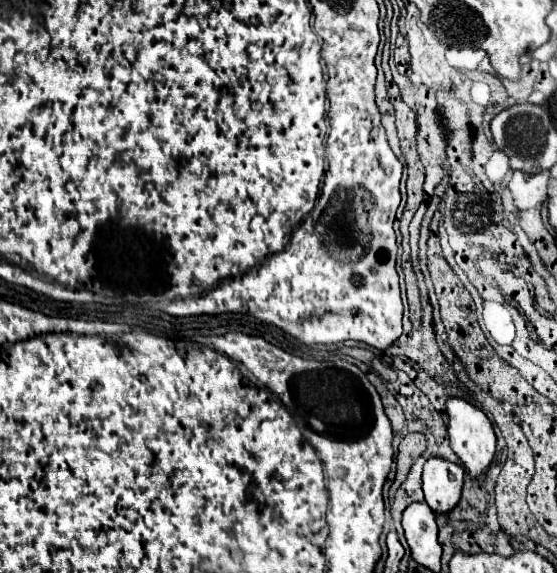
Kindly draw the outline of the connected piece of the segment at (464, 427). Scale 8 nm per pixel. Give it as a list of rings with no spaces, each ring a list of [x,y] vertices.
[[[447,397],[445,401],[445,411],[449,415],[449,439],[451,439],[451,449],[457,453],[461,459],[463,467],[469,471],[471,477],[479,477],[487,471],[489,463],[493,461],[495,453],[495,433],[489,417],[469,401],[461,397]]]

